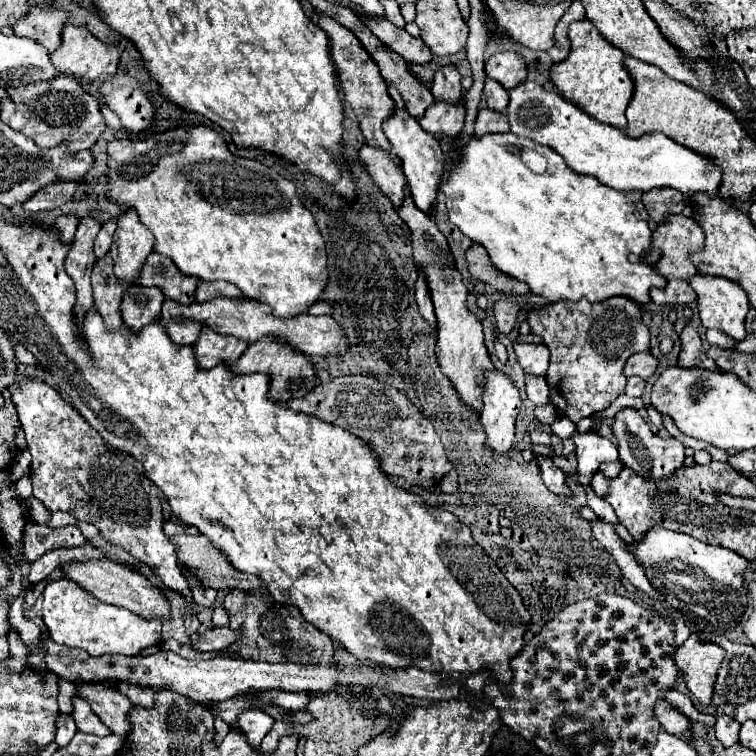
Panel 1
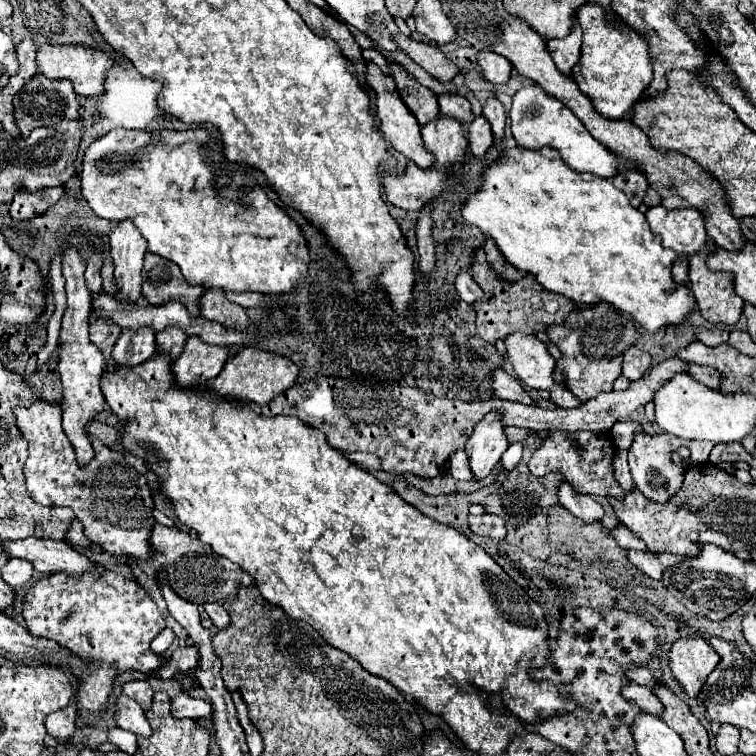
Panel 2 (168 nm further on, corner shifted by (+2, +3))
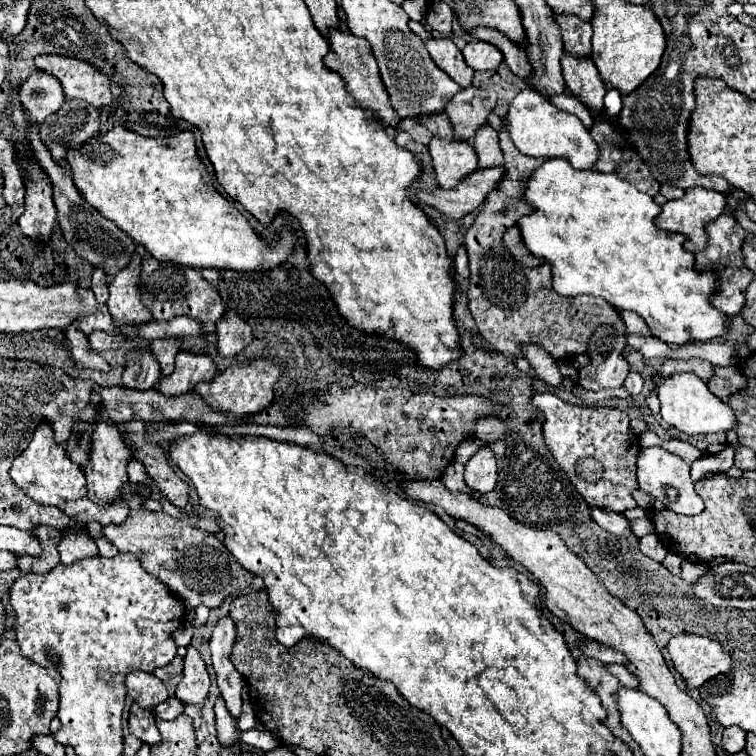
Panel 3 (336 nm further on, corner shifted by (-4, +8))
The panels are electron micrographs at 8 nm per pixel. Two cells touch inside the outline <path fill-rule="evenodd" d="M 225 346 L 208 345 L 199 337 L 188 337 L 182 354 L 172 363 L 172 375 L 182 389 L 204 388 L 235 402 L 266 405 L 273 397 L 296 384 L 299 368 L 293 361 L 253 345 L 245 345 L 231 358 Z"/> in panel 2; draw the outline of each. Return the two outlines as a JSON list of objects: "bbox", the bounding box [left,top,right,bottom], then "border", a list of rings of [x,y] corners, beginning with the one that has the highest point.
[{"bbox":[172,337,229,389],"border":[[[188,337],[184,344],[182,354],[172,363],[172,375],[175,377],[176,385],[182,389],[204,388],[209,380],[214,379],[224,368],[229,352],[225,346],[208,345],[203,343],[199,337]]]},{"bbox":[205,345,299,405],"border":[[[245,345],[236,355],[228,358],[220,374],[207,382],[205,389],[216,392],[219,397],[235,402],[253,402],[266,405],[273,397],[296,384],[299,368],[293,361],[253,345]]]}]

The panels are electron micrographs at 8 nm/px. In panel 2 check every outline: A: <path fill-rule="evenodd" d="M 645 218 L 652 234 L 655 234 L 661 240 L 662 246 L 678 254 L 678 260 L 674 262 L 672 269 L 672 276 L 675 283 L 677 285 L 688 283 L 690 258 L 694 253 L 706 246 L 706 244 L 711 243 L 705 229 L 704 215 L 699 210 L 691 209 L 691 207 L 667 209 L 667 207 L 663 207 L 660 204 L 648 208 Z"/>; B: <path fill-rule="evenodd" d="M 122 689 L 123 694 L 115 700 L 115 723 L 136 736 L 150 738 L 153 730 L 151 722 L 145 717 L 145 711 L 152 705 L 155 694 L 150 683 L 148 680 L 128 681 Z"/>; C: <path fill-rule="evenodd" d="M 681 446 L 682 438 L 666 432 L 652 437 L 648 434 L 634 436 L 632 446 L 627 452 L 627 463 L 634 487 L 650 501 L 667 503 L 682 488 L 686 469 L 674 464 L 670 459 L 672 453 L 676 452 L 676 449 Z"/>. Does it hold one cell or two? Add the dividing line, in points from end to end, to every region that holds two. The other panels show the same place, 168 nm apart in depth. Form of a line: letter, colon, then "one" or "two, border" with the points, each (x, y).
A: one
B: two, border (122, 694), (129, 696), (144, 711)
C: one

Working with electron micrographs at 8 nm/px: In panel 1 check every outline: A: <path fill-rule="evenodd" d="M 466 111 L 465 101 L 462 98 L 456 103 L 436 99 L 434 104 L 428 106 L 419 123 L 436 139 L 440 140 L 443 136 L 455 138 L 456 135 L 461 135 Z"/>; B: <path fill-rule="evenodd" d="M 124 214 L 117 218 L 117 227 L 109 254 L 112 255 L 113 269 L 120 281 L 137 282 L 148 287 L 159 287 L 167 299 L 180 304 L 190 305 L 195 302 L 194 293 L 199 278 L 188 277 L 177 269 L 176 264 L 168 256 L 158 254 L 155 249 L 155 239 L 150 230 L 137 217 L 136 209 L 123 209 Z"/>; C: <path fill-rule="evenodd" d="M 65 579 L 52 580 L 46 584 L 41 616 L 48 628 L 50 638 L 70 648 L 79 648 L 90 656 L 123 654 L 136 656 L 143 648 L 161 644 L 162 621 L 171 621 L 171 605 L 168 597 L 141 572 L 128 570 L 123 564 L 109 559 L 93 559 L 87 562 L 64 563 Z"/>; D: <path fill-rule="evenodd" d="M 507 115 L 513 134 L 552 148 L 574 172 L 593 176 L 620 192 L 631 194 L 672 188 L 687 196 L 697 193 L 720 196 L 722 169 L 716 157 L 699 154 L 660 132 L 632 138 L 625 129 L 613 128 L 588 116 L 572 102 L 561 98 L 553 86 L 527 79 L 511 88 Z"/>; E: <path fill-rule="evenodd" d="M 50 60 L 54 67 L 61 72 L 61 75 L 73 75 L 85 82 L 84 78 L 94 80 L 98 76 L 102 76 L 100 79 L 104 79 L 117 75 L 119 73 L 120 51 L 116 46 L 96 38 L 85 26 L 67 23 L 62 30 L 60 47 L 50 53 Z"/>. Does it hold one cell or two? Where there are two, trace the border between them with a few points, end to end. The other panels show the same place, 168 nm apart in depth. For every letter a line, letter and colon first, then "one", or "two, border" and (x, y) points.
A: one
B: two, border (154, 250), (145, 259), (136, 281)
C: two, border (65, 579), (75, 581), (101, 601), (124, 607), (146, 619), (156, 618), (161, 621)
D: one
E: one

